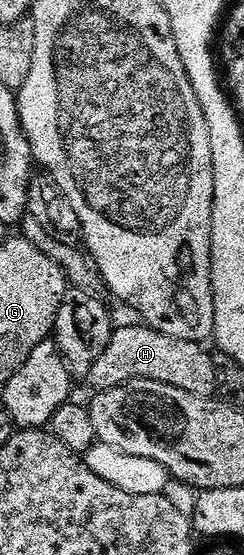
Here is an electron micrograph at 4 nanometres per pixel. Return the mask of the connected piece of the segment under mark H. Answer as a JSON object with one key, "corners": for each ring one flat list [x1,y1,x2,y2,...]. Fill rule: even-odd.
{"corners":[[145,323,126,325,115,328,110,334,108,347,104,347,104,355,96,359,88,378,91,390,101,391,120,387,129,381,148,379,156,383,168,383,172,387,180,387,180,391,188,391,192,395,209,397,217,390,217,379,220,370,214,366,205,344,184,339,172,339,160,331,150,328]]}

